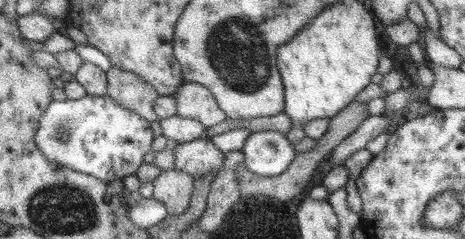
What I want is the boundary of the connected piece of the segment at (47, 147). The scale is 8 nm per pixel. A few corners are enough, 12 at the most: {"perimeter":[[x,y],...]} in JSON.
{"perimeter":[[110,96],[52,101],[36,146],[102,182],[138,172],[150,122]]}

